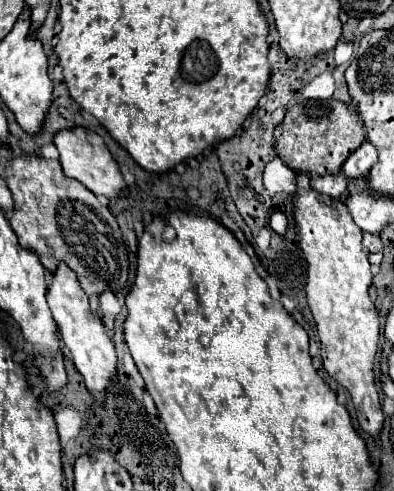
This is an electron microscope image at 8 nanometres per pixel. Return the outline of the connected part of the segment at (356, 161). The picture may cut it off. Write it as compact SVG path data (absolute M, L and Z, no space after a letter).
M365 141L355 153L349 155L349 159L343 163L343 169L341 169L341 171L343 171L347 177L357 179L357 177L369 175L371 167L373 167L375 163L377 163L377 151L375 151L375 147L373 147L369 141Z

